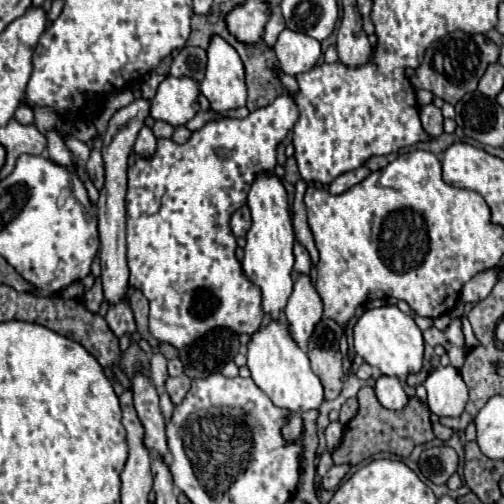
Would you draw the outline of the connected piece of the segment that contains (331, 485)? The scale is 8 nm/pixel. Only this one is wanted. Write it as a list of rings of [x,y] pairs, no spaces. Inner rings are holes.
[[[348,463],[330,467],[330,471],[322,477],[322,485],[324,485],[324,489],[336,489],[336,487],[338,487],[338,483],[342,481],[342,477],[348,473],[348,469],[350,469],[350,465],[348,465]]]

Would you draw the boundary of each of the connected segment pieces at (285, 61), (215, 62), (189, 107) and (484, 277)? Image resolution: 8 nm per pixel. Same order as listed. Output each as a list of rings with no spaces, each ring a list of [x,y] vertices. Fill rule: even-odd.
[[[284,29],[278,35],[274,51],[280,61],[280,69],[292,77],[310,71],[322,55],[320,43],[316,39],[290,29]]]
[[[212,37],[208,47],[206,77],[200,83],[200,91],[210,101],[210,107],[218,113],[246,105],[242,61],[234,47],[230,47],[222,37]]]
[[[168,75],[160,83],[156,97],[150,101],[150,117],[166,121],[172,127],[186,125],[198,111],[198,85],[192,79]]]
[[[494,267],[492,271],[484,271],[476,277],[472,277],[460,291],[460,297],[464,303],[478,303],[482,299],[486,299],[492,291],[492,287],[496,285],[498,281],[498,271],[500,267]]]

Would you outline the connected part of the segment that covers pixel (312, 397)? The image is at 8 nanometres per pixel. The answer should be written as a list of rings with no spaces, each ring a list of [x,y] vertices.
[[[268,323],[262,331],[256,331],[248,343],[248,369],[254,383],[268,395],[268,399],[290,413],[304,413],[318,409],[324,401],[320,379],[312,373],[308,355],[288,335],[288,323]]]

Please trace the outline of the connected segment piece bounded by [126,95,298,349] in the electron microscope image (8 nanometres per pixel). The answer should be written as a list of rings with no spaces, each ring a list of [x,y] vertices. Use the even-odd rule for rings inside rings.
[[[280,95],[274,103],[260,107],[256,111],[252,111],[246,119],[232,119],[232,117],[222,117],[218,121],[210,121],[206,123],[202,129],[194,131],[192,137],[184,143],[178,145],[172,139],[158,139],[158,149],[150,159],[138,159],[130,169],[128,169],[128,193],[126,193],[126,211],[128,211],[128,267],[130,267],[130,285],[138,291],[144,293],[144,297],[150,301],[150,333],[164,341],[174,345],[176,349],[184,349],[190,343],[194,343],[196,339],[200,339],[202,335],[206,335],[210,329],[216,327],[228,327],[236,333],[254,333],[260,323],[264,313],[260,311],[260,291],[256,291],[254,283],[248,283],[248,279],[244,279],[244,273],[240,271],[240,261],[236,259],[234,251],[236,251],[236,237],[230,231],[230,217],[236,209],[246,205],[246,197],[248,191],[252,187],[252,183],[256,181],[256,175],[260,173],[272,173],[276,167],[276,147],[286,139],[288,131],[294,127],[298,119],[298,109],[292,101],[290,95]]]

